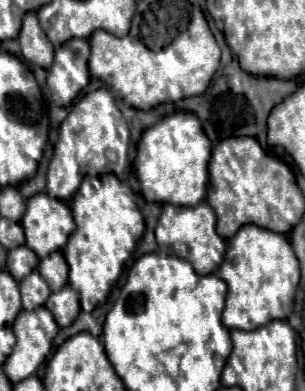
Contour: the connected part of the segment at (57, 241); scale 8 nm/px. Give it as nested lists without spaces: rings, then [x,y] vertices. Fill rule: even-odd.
[[[39,192],[27,200],[21,226],[27,246],[39,258],[45,258],[67,244],[67,236],[75,230],[75,220],[71,220],[71,210],[65,202]]]

